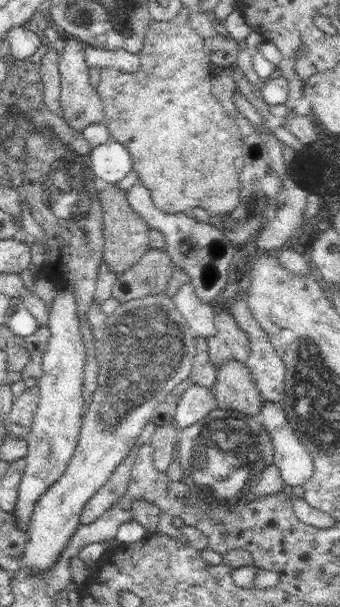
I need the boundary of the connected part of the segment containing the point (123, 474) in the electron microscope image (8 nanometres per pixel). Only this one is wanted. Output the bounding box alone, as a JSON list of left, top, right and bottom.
[79,445,139,525]

